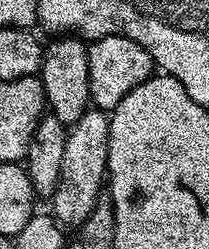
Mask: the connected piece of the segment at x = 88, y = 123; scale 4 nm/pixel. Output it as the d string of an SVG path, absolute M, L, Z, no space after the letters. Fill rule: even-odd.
M90 107L68 130L58 187L50 198L51 214L61 226L77 228L100 200L107 176L109 157L109 116ZM101 189L101 193L100 193Z

